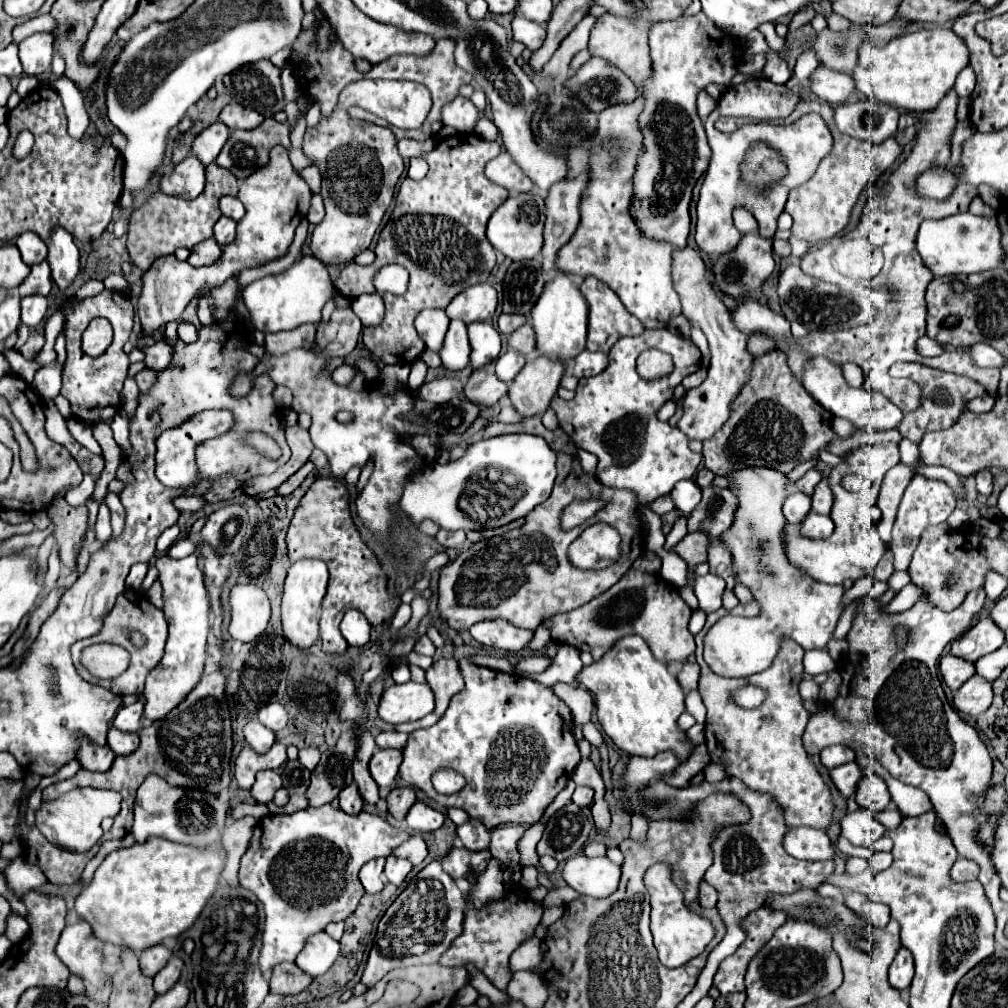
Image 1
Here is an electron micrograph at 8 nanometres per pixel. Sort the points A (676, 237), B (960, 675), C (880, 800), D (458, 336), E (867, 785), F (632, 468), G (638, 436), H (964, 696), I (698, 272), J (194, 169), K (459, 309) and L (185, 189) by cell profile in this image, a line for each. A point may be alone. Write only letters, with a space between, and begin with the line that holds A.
A
B
C E
D
F G
H
I
J L
K

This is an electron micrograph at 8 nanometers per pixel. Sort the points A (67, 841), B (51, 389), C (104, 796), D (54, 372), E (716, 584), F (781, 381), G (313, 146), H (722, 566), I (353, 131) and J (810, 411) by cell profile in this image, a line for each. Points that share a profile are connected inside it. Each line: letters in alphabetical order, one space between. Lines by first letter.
A C
B D
E
F J
G I
H

